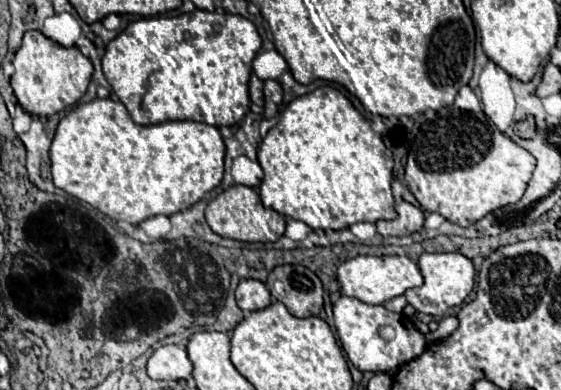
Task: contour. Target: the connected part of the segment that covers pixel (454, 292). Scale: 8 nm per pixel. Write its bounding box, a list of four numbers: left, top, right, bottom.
[406,253,474,319]

